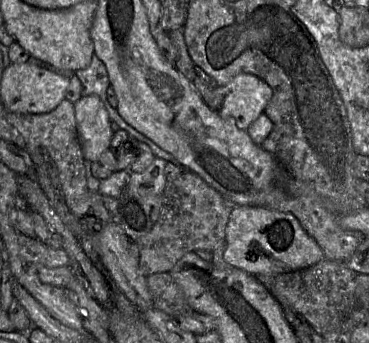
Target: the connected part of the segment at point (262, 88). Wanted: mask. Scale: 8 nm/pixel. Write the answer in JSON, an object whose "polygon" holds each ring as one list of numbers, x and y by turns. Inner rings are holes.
{"polygon":[[241,73,228,84,218,85,206,104,219,115,232,118,239,129,247,130,265,112,272,95,272,88,264,80]]}

